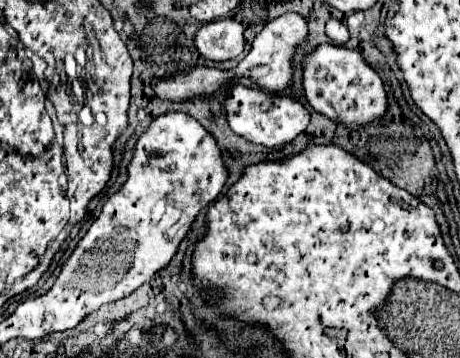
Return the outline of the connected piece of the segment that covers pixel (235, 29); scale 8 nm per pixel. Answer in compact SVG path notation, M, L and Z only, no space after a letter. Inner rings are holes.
M226 17L202 25L194 37L196 49L210 61L228 61L244 49L244 29L238 21Z

